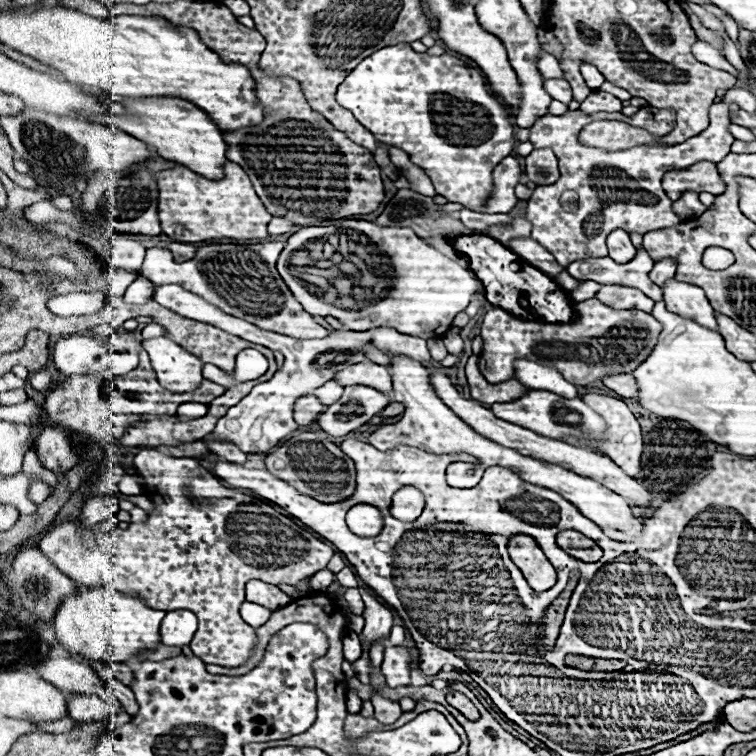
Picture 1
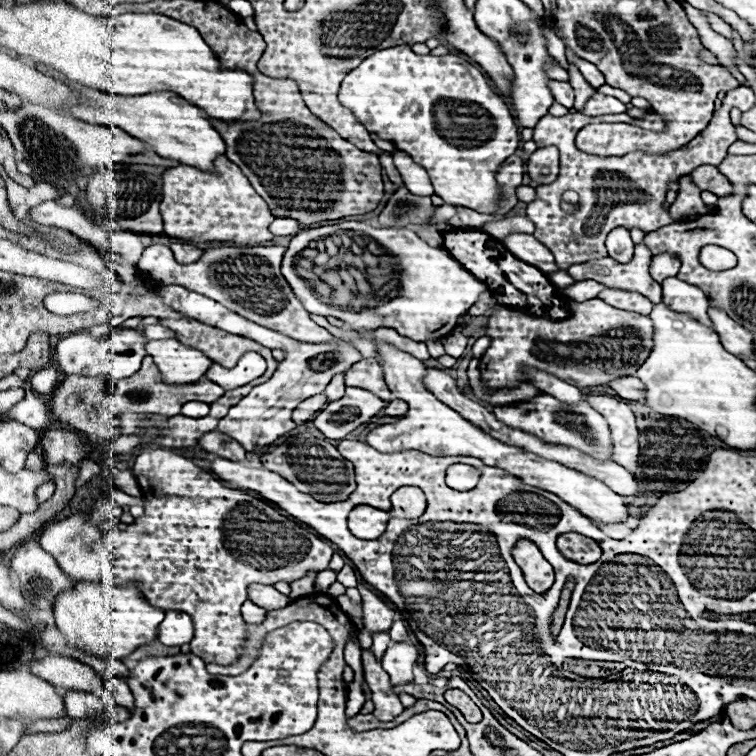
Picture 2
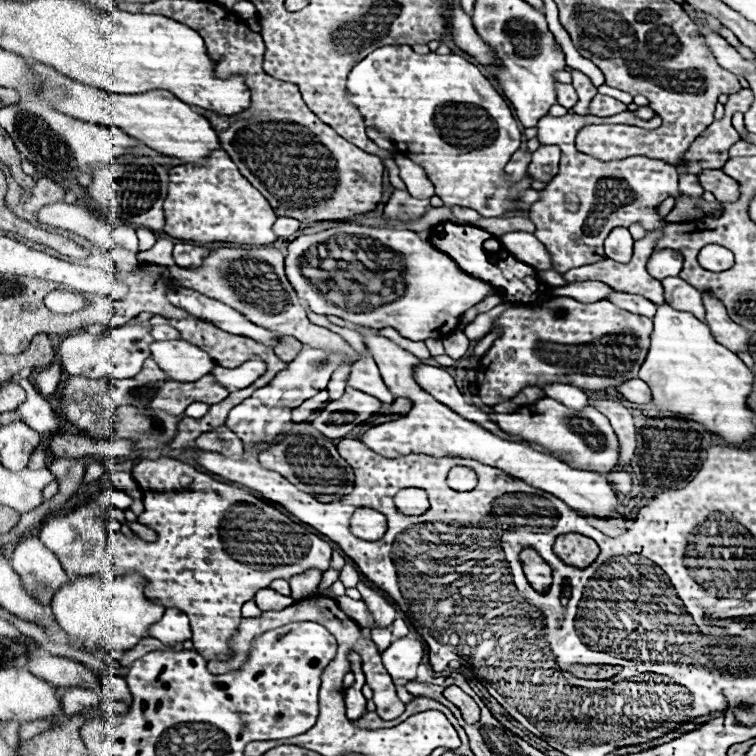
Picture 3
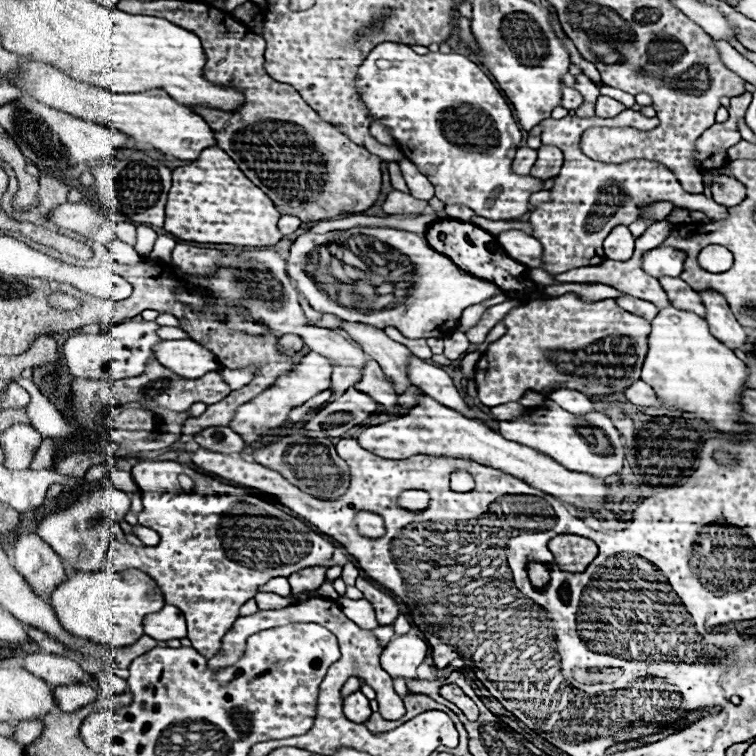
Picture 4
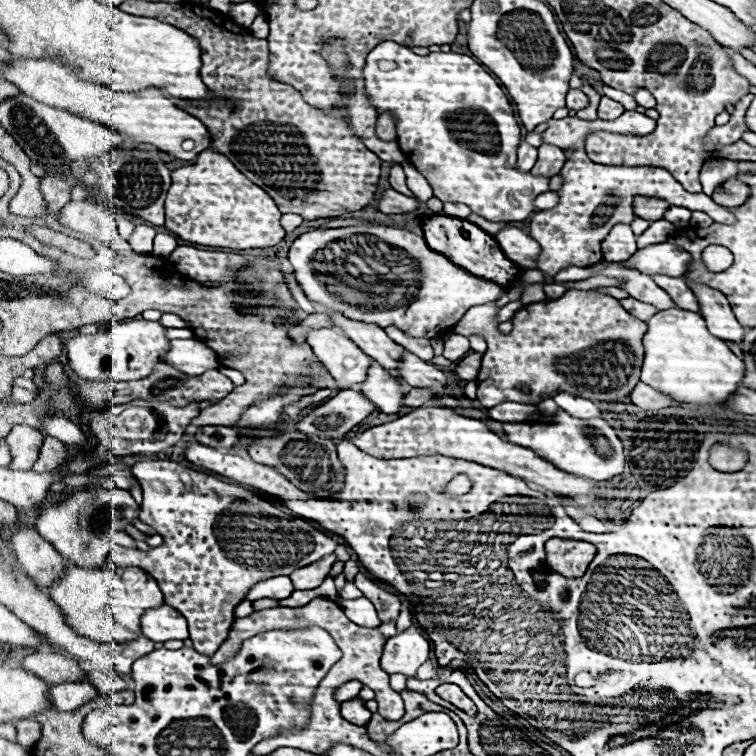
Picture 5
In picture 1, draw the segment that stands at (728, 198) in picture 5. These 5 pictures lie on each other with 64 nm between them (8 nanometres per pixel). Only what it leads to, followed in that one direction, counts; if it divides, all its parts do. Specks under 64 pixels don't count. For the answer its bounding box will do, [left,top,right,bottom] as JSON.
[662,162,726,200]

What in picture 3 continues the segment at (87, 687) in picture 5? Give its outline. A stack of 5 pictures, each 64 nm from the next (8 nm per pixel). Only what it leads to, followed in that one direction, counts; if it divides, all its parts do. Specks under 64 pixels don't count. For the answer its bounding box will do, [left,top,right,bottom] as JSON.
[58,688,100,716]

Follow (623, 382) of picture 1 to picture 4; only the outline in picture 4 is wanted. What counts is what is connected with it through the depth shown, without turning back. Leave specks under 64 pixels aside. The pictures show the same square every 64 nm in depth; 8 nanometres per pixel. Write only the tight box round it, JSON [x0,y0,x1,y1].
[624,380,660,408]

